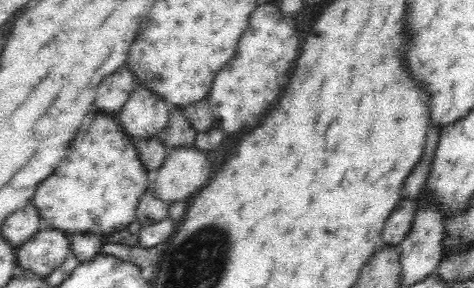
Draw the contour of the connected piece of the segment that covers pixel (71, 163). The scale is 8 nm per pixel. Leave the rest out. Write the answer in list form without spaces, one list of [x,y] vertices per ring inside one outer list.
[[[104,112],[98,117],[98,131],[78,131],[68,157],[60,163],[52,177],[48,177],[32,197],[38,208],[42,225],[60,228],[67,234],[96,232],[112,233],[127,228],[137,219],[141,195],[151,188],[144,164],[140,162],[135,139],[120,128],[118,113]]]

